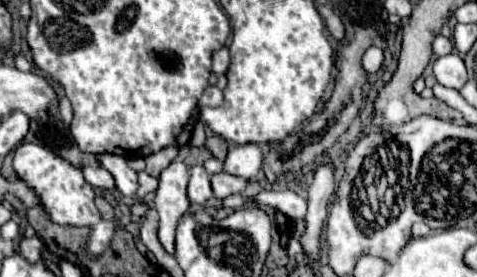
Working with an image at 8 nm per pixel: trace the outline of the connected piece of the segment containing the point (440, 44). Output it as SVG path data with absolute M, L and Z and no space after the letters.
M439 34L439 36L435 38L435 42L433 42L433 52L435 52L435 56L451 54L451 52L453 52L453 44L451 44L451 40Z

